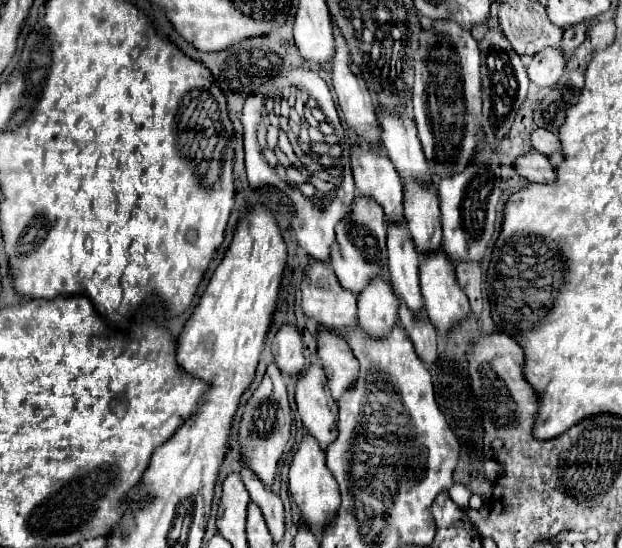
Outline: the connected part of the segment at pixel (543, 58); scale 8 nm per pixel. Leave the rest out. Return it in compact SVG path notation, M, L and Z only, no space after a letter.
M543 49L541 53L533 55L527 65L529 79L539 87L555 85L565 69L565 55L559 49Z

